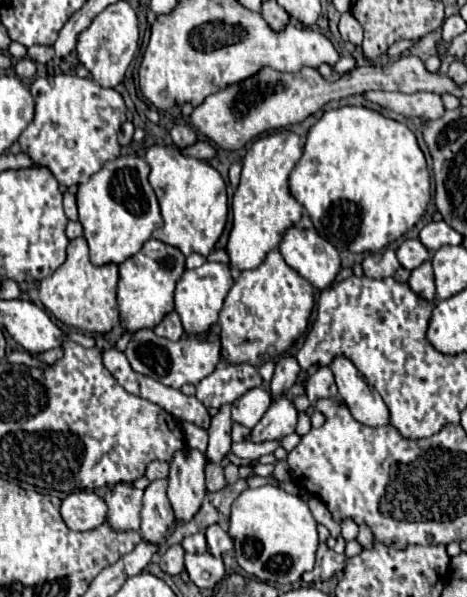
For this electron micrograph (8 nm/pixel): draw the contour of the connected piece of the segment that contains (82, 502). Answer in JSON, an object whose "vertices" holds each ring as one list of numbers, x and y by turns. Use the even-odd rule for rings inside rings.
{"vertices":[[95,492,69,494,61,504,61,516,71,530,93,530,107,518,107,504]]}

